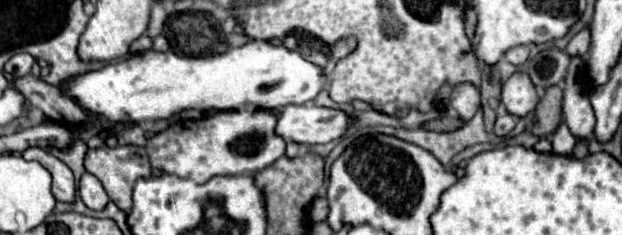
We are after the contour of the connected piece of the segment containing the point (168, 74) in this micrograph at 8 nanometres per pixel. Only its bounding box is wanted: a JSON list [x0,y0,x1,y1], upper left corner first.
[61,38,329,122]

